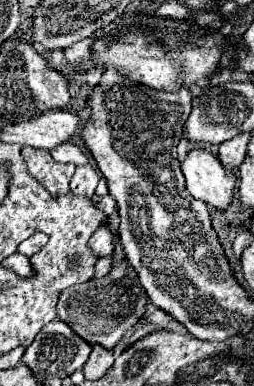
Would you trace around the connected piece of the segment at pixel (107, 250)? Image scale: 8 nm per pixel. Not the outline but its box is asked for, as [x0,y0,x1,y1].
[89,225,113,257]

